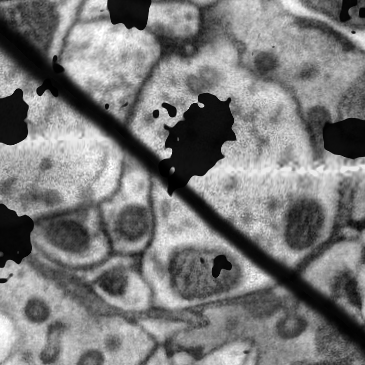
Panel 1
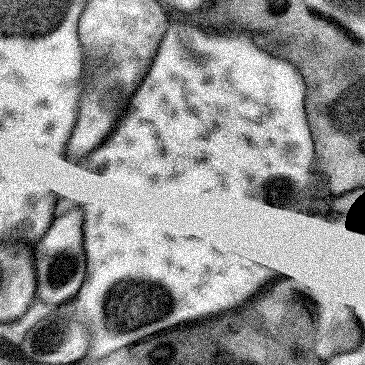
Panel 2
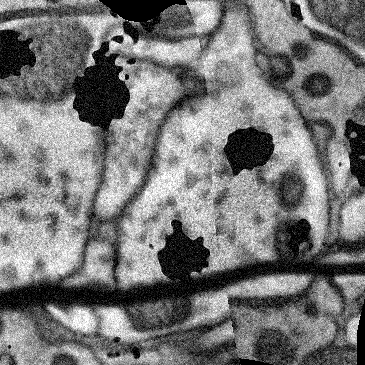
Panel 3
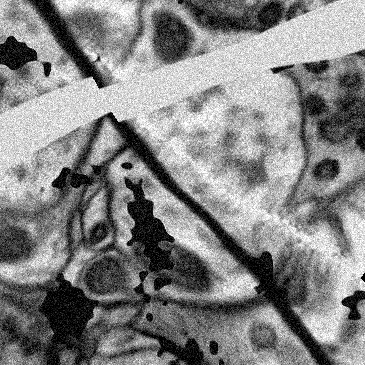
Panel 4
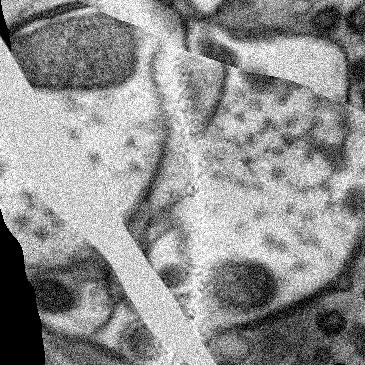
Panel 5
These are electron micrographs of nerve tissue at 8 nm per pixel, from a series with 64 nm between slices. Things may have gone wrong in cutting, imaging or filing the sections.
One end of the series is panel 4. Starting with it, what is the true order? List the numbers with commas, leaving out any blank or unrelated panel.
4, 5, 2, 1, 3

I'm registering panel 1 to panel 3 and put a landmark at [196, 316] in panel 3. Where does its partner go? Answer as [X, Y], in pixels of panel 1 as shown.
[245, 284]

